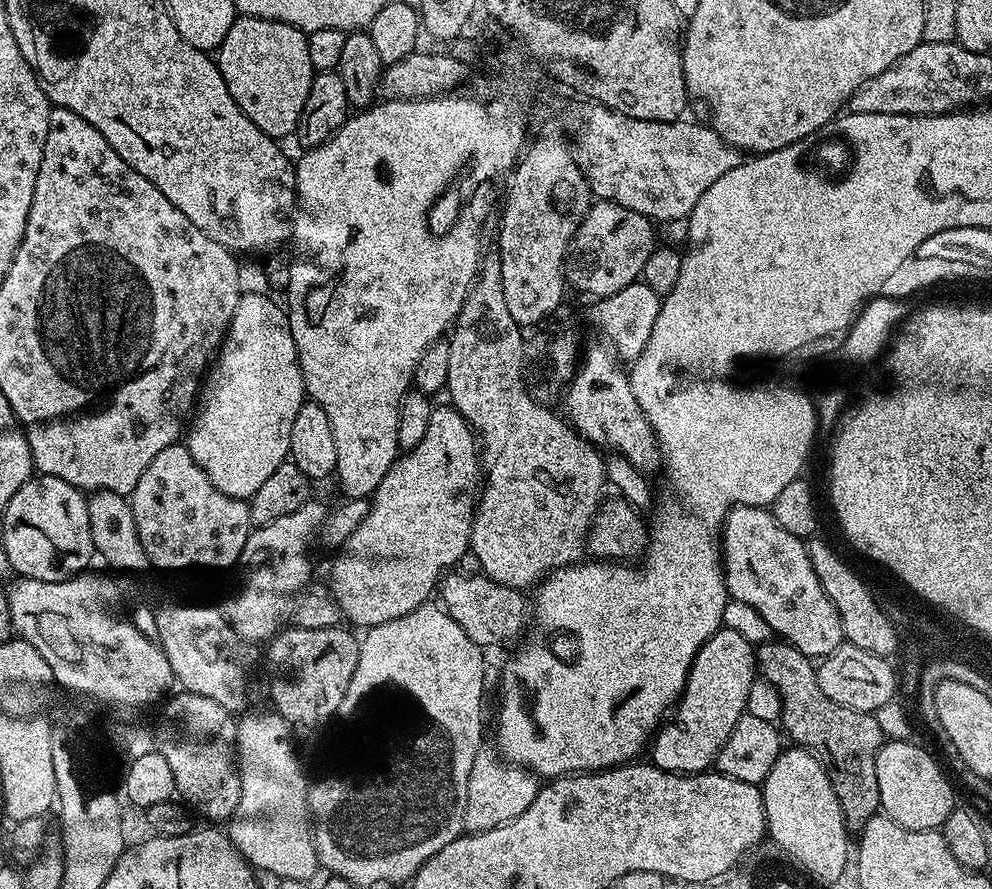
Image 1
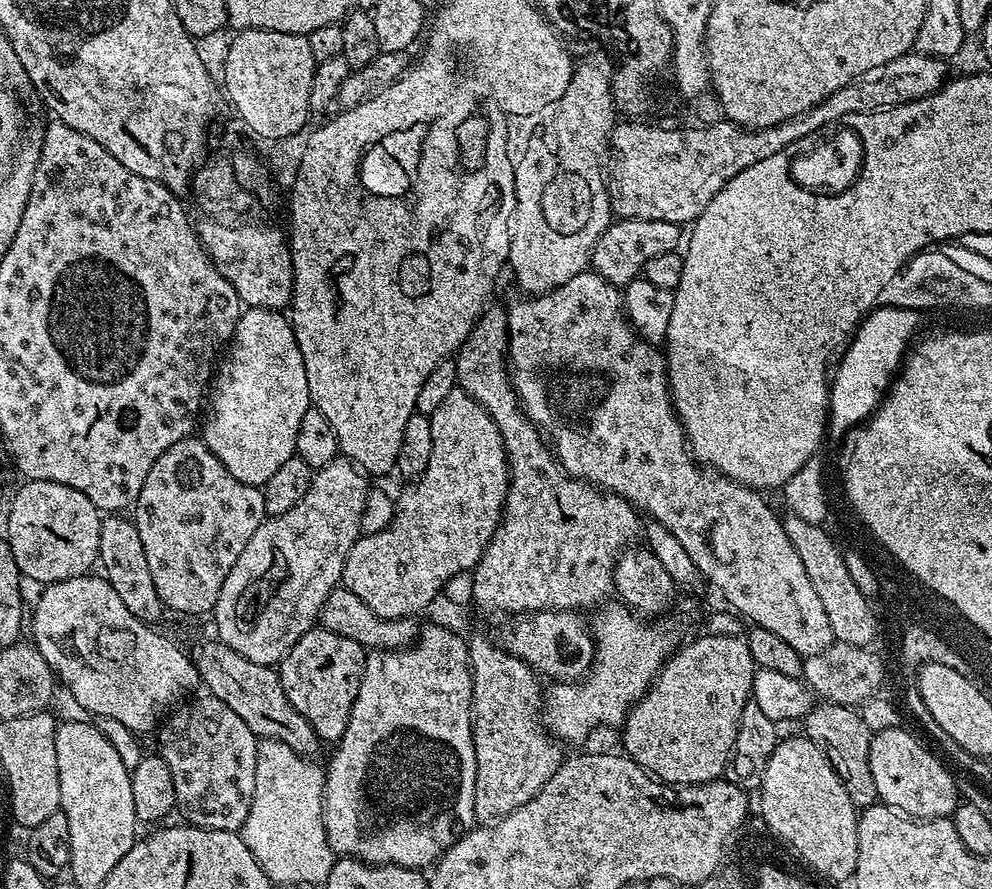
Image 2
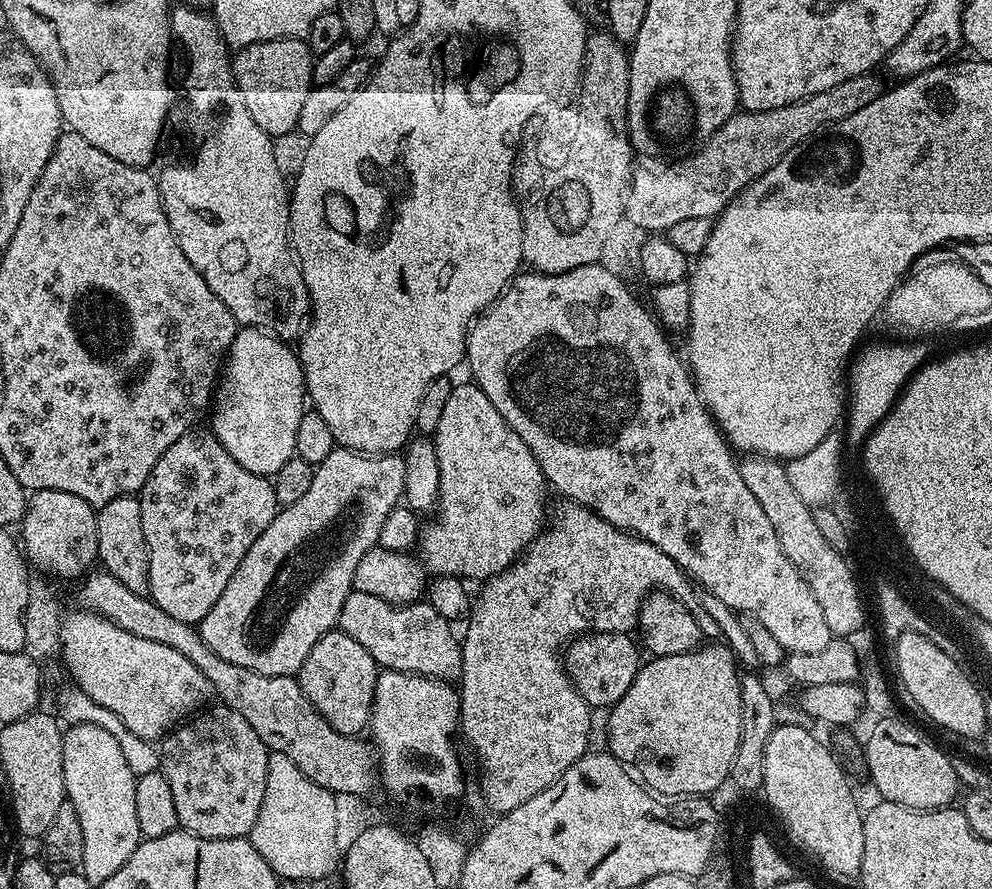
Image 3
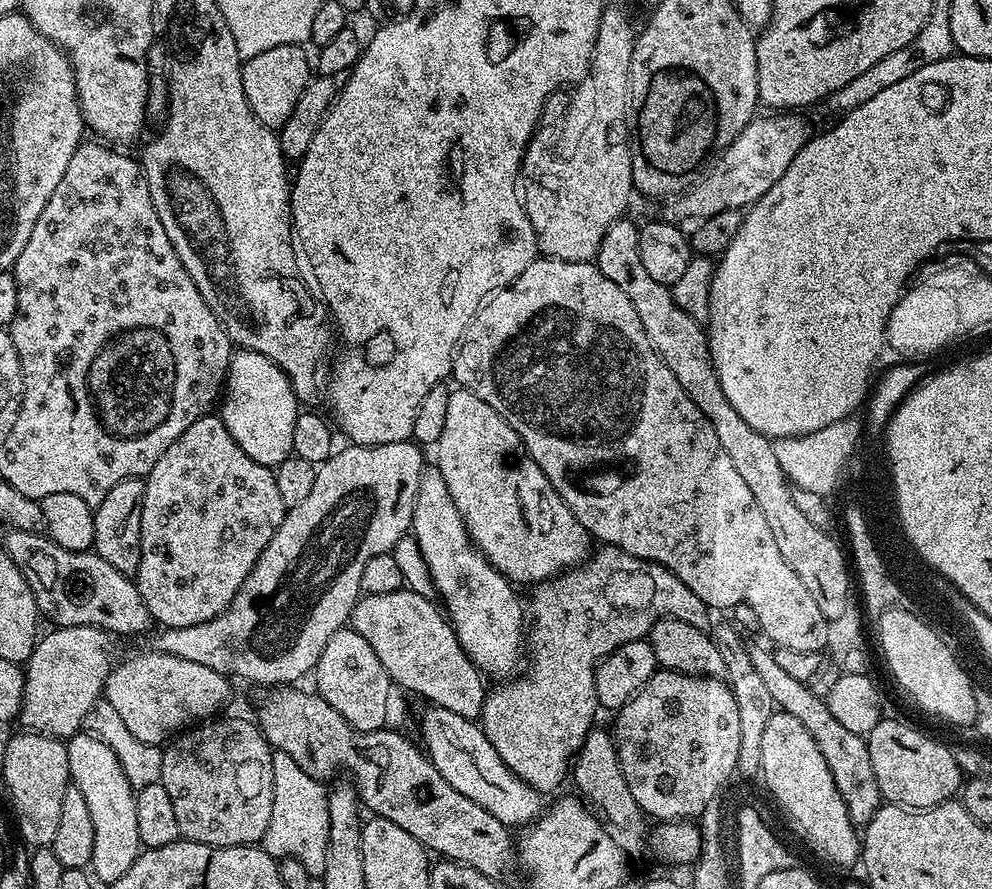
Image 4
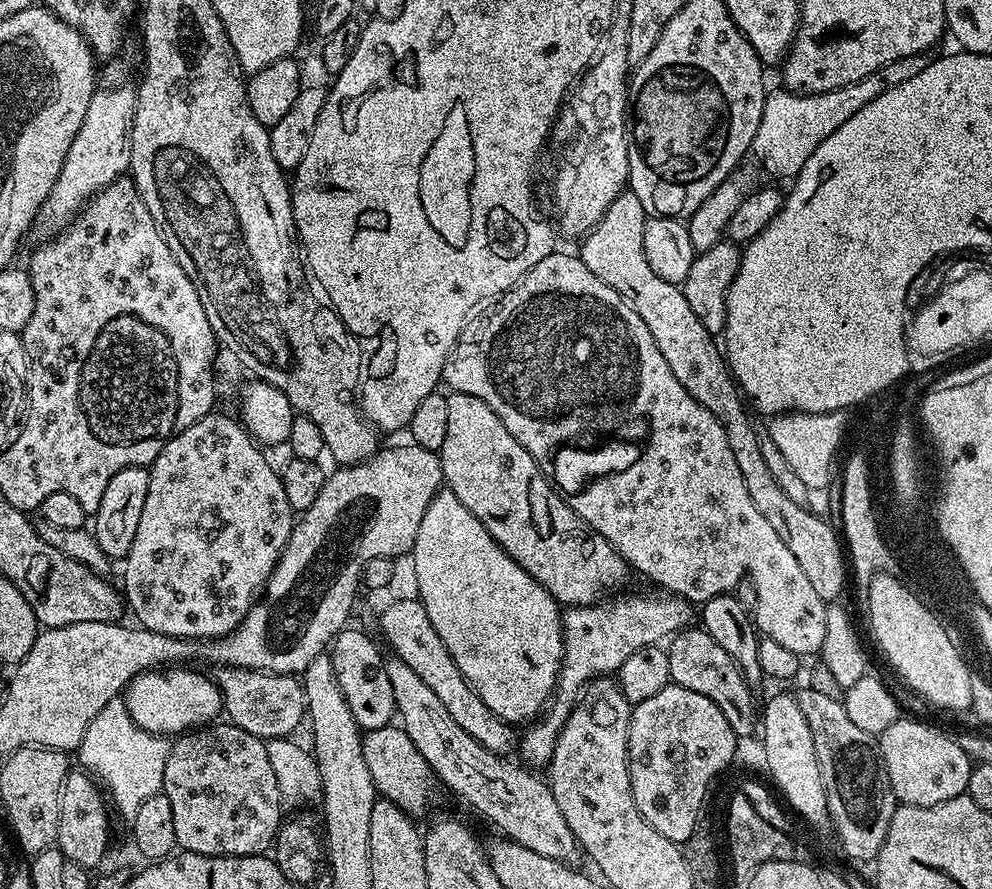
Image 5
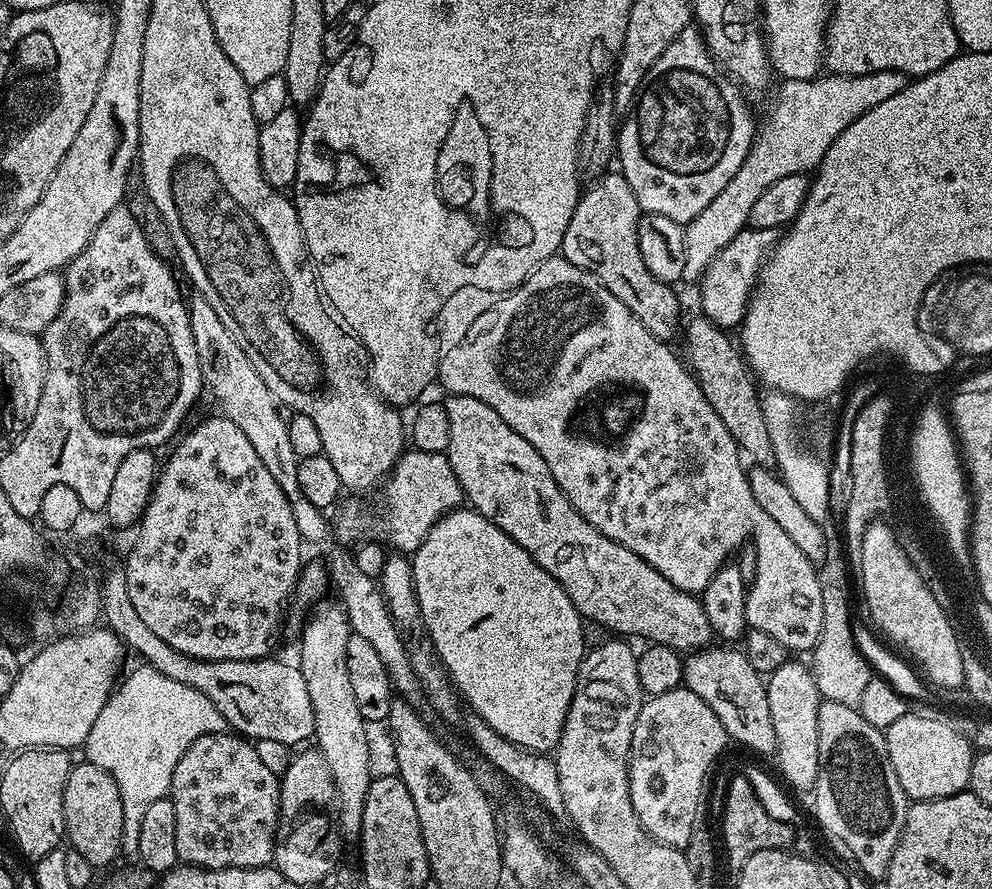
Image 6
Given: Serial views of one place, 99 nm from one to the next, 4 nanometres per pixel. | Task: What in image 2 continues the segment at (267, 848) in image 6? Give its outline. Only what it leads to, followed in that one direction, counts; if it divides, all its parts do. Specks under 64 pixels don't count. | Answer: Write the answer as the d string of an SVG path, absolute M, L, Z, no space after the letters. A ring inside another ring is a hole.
M207 694L190 700L181 703L158 728L158 755L170 766L176 808L193 828L239 832L254 798L258 738L226 702Z

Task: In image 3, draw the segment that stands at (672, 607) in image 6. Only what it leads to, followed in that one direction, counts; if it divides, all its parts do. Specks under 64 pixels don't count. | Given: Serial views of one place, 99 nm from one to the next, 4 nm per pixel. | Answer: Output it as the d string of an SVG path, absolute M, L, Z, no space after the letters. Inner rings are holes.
M474 382L467 383L457 383L453 387L450 399L446 401L446 406L442 409L442 418L434 433L438 450L438 470L440 471L440 498L438 511L435 513L436 521L428 529L425 527L419 533L418 549L420 548L420 560L424 563L425 570L432 572L433 577L459 577L468 582L471 582L470 580L483 582L490 579L491 576L497 576L498 573L506 571L521 552L539 535L544 524L544 521L542 522L542 504L546 481L534 454L530 454L530 446L526 446L526 442L522 442L522 438L518 438L518 434L514 434L514 430L506 422L506 418L502 418L502 414L498 414L498 410L494 410L494 402L490 402L490 398L486 398L486 394L482 394L480 387Z

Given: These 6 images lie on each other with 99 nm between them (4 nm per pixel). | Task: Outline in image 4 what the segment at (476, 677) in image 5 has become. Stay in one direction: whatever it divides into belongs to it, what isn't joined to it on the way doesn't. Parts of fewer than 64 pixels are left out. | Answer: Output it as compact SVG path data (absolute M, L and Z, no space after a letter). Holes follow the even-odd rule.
M435 466L425 467L422 478L418 482L418 498L414 498L410 535L417 540L418 548L426 560L426 566L429 567L430 578L436 587L436 596L444 599L443 611L456 632L462 650L466 650L466 654L485 677L511 677L521 667L522 657L526 652L525 601L523 604L516 597L517 589L512 581L507 580L473 544L462 522L462 516L458 514L458 506L454 506L454 498L450 498L446 478L442 478L442 474Z

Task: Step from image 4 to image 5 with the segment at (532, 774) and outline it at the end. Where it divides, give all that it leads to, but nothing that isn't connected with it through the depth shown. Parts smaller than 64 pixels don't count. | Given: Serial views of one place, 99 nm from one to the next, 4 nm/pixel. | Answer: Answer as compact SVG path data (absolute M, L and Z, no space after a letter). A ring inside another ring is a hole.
M663 590L651 591L628 592L625 596L616 594L612 596L613 600L604 598L599 602L563 609L564 662L560 665L554 699L547 705L543 715L523 729L524 737L519 737L518 756L521 756L519 759L525 765L540 770L551 761L556 739L566 718L572 713L572 705L593 680L619 673L622 662L626 662L634 650L660 644L685 628L693 627L694 605L691 600L684 600Z

